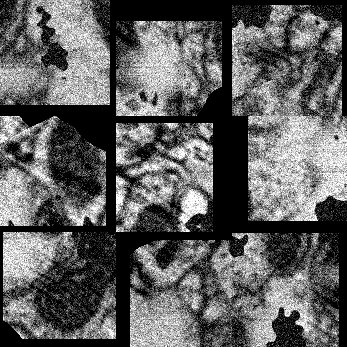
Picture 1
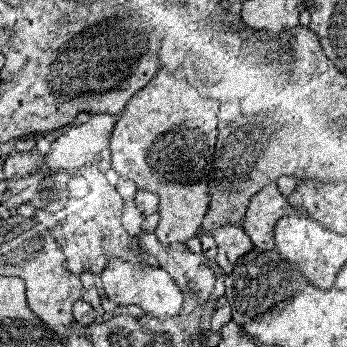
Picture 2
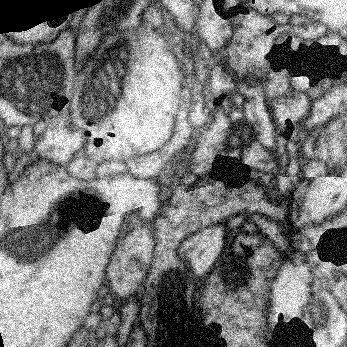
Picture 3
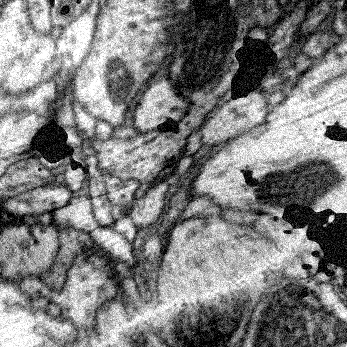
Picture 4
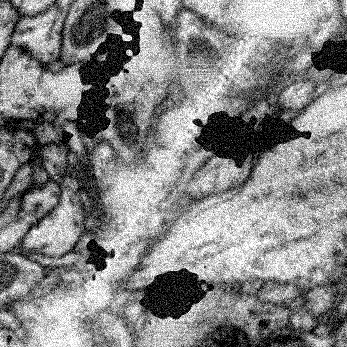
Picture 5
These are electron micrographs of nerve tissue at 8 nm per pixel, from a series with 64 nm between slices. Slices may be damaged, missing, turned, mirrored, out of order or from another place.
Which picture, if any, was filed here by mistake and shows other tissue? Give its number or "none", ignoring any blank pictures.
2

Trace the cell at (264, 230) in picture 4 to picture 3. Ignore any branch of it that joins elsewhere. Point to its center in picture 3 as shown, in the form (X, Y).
(82, 167)

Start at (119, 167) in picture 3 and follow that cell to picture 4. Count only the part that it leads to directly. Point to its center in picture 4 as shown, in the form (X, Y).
(247, 217)

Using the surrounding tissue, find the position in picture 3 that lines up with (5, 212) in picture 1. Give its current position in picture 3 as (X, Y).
(151, 89)

